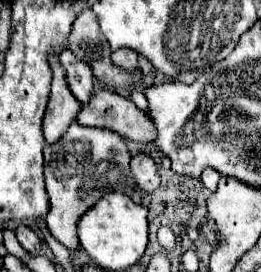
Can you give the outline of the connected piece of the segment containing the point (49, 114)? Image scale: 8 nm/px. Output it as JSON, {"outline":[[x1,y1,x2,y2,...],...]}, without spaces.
{"outline":[[49,55,49,65,53,71,53,81,51,81,51,99,43,119,43,133,45,133,45,141,53,143,75,121,77,113,81,111,81,103,73,97,65,81,65,71,61,69,59,55]]}

